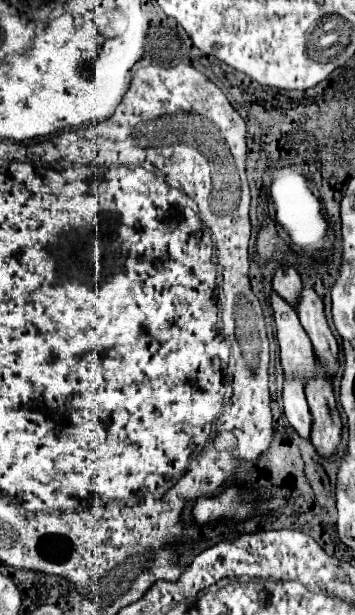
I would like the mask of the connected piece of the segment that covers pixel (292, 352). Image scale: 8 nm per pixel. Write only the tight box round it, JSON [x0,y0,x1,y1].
[270,292,316,382]

